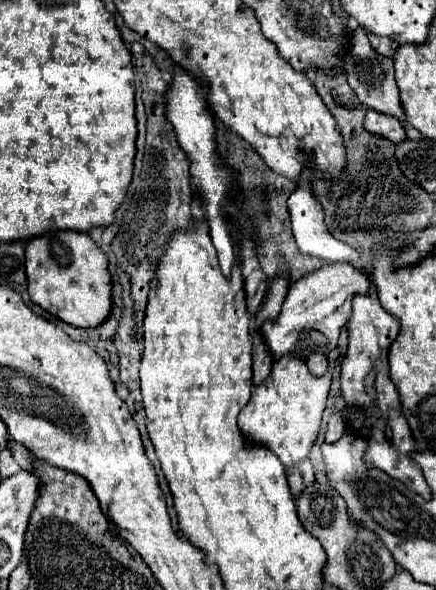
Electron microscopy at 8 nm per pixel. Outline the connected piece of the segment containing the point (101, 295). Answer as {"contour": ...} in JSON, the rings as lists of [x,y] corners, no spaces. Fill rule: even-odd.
{"contour":[[[48,230],[30,238],[26,242],[26,276],[32,302],[76,328],[98,326],[110,314],[108,258],[86,232]]]}

